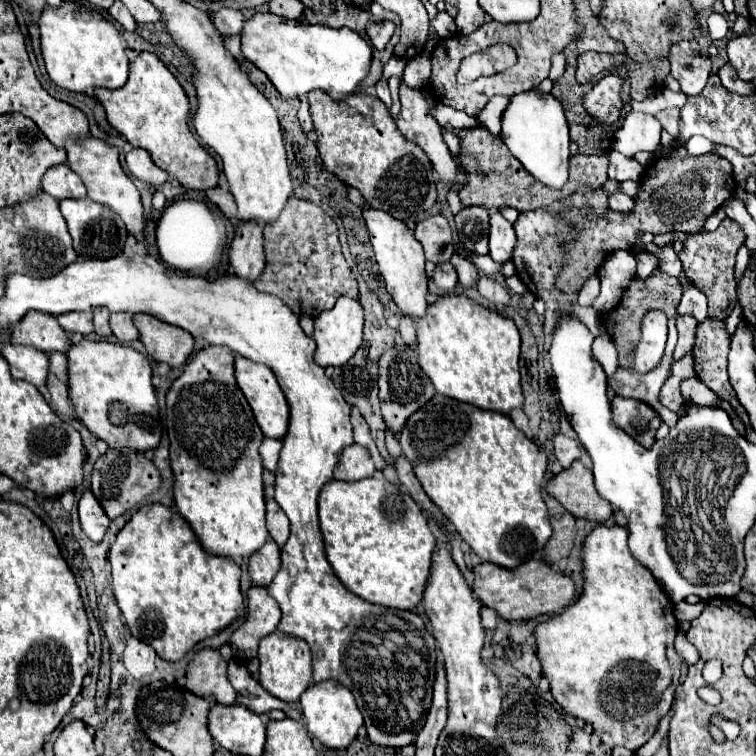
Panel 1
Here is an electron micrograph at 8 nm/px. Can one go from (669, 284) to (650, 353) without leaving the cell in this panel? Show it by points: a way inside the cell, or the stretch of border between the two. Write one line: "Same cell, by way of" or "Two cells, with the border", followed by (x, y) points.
Two cells, with the border (640, 339), (640, 323), (642, 317), (645, 315), (645, 312), (648, 312), (649, 310), (660, 310), (663, 311), (669, 318)

